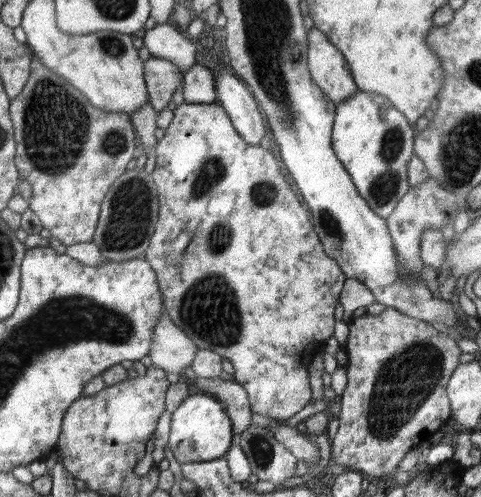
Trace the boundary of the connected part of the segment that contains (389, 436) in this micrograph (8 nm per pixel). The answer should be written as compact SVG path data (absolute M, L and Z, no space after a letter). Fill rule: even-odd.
M386 307L382 313L378 313L376 316L370 314L362 315L359 318L352 319L349 325L350 335L348 336L348 341L343 348L346 348L348 352L348 365L346 365L347 370L347 385L342 395L340 395L340 415L339 415L339 427L338 432L334 436L331 442L331 456L338 464L343 464L348 466L350 469L360 472L364 475L378 476L383 479L383 477L391 476L392 473L398 470L399 462L405 456L407 452L417 447L419 443L423 442L425 439L430 439L431 436L440 431L447 421L451 418L449 399L447 398L447 384L454 372L456 366L459 364L459 356L461 354L460 347L458 347L458 340L447 333L438 332L434 326L423 322L423 320L418 320L412 318L412 316L406 316L398 310Z

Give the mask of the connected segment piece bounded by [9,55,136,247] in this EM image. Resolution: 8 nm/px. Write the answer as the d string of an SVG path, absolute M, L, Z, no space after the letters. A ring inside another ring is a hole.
M35 55L29 79L22 92L11 100L9 112L16 142L14 162L20 177L28 180L32 187L29 209L38 216L42 226L50 230L51 236L67 247L92 241L106 192L116 178L124 174L126 165L134 156L136 135L130 115L124 112L106 112L92 106L78 88L74 88L62 76L54 74L50 68L44 67Z

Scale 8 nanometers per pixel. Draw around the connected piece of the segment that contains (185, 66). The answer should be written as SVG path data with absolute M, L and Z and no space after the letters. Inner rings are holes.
M156 25L146 30L143 44L152 56L168 60L183 73L197 64L196 52L200 48L196 40L173 25Z

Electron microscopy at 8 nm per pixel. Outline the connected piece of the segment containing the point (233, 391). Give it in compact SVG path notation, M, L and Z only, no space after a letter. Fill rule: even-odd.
M194 377L196 386L201 391L210 393L225 409L232 423L232 432L238 435L252 423L249 399L246 389L233 380L220 377L213 379Z

